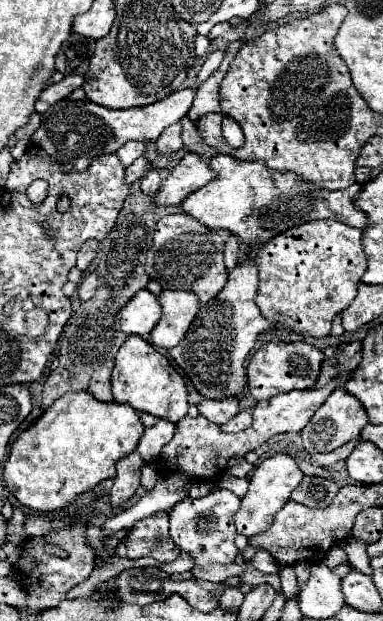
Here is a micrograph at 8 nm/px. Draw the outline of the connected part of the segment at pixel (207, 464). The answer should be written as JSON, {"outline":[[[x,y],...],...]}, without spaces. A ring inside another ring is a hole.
{"outline":[[[342,373],[342,375],[336,377],[336,381],[332,379],[330,383],[322,385],[322,387],[290,391],[290,393],[274,395],[274,397],[270,397],[266,401],[260,401],[256,405],[254,423],[248,429],[240,431],[240,433],[224,433],[224,431],[220,431],[218,425],[208,423],[208,419],[204,419],[202,415],[198,415],[198,417],[186,415],[184,419],[180,419],[176,423],[176,435],[174,435],[174,439],[162,449],[164,469],[166,471],[184,471],[192,479],[200,479],[200,481],[216,481],[216,479],[224,477],[228,459],[232,459],[232,457],[244,457],[248,451],[254,451],[262,443],[266,443],[272,435],[300,433],[306,427],[306,423],[312,419],[312,415],[316,413],[316,409],[330,397],[330,393],[338,385],[346,383],[350,377],[352,377],[352,373]]]}

